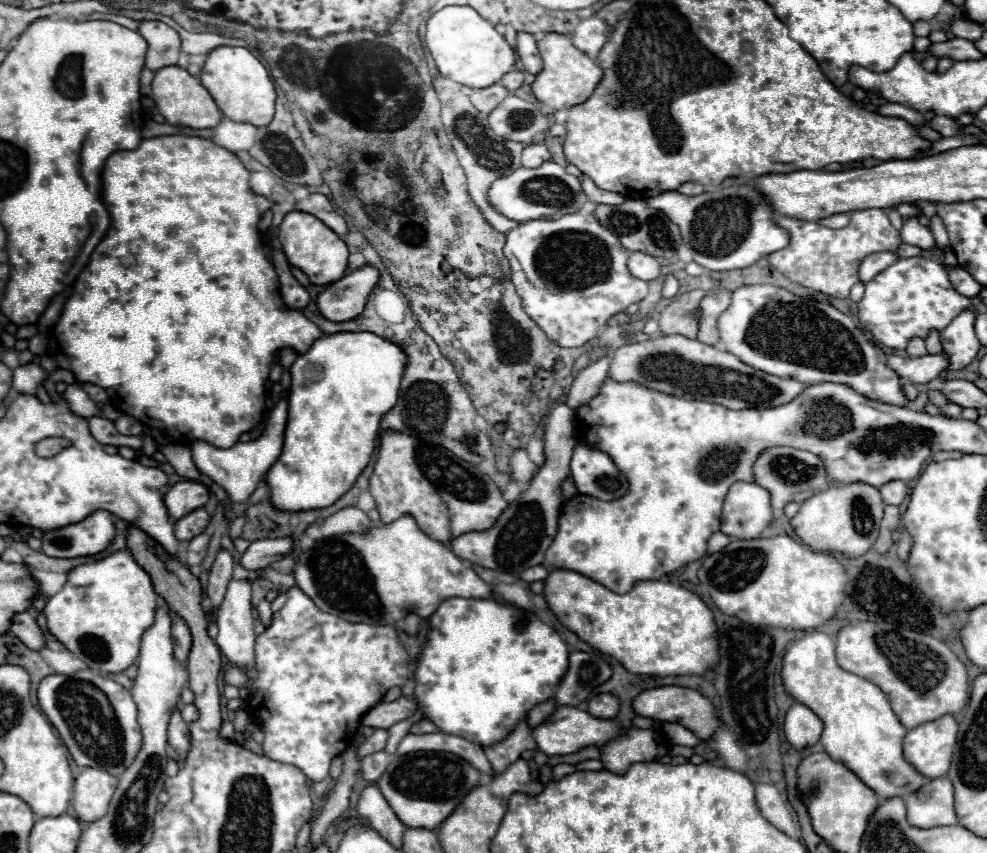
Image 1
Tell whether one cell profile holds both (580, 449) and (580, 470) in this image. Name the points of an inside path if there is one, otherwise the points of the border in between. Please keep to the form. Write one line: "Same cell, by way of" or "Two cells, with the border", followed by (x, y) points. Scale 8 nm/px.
Same cell, by way of (576, 470)

